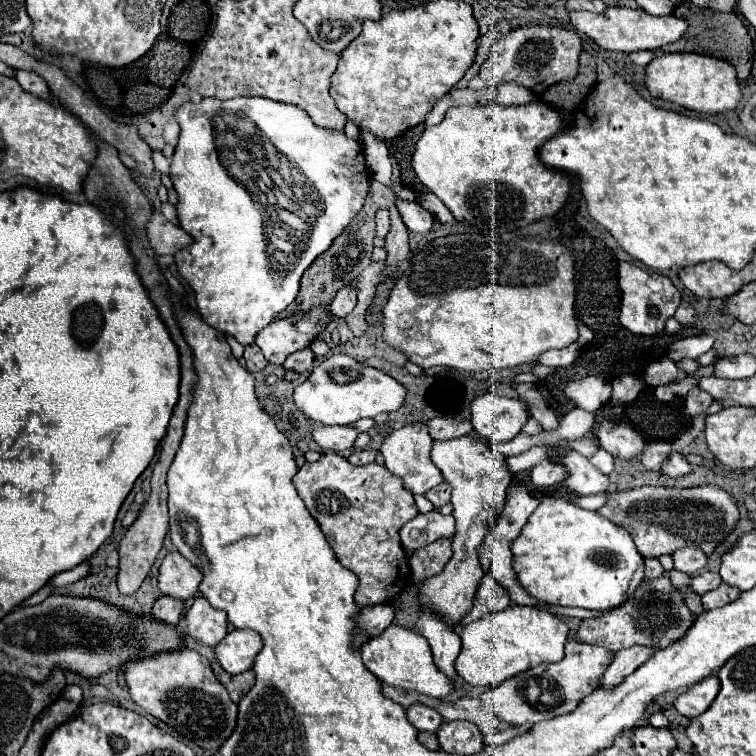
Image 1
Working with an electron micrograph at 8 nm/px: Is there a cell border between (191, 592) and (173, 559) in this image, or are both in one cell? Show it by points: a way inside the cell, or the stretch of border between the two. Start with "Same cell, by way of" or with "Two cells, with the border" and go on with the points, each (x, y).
Same cell, by way of (188, 574)

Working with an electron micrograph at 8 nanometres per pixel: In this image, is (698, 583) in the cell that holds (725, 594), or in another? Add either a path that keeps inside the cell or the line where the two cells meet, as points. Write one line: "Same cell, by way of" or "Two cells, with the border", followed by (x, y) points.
Two cells, with the border (701, 596), (703, 596), (703, 594), (706, 594), (707, 592), (720, 588), (720, 585), (723, 583)

